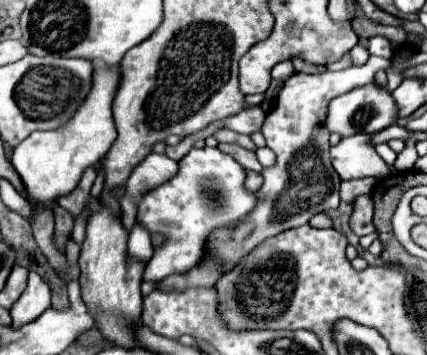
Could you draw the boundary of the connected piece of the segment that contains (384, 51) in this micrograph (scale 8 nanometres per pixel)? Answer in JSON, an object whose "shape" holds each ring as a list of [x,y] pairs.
{"shape":[[[374,36],[369,39],[368,52],[370,55],[383,57],[388,60],[394,54],[390,41],[382,36]]]}

